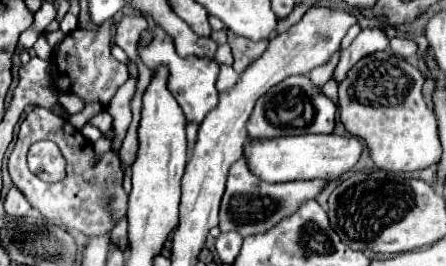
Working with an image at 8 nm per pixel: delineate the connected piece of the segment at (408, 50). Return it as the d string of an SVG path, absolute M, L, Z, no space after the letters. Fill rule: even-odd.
M395 36L395 38L391 38L391 50L397 52L399 56L413 58L415 52L417 52L417 44L415 44L413 40L407 40L407 38L401 38L401 36Z

